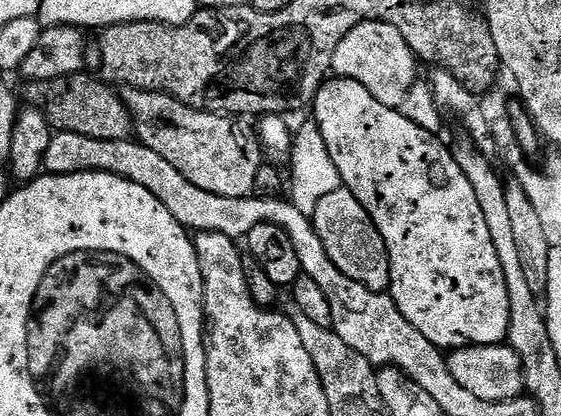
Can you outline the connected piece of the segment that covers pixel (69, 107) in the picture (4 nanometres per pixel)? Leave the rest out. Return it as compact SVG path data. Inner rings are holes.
M89 72L67 74L56 80L26 82L24 88L25 105L38 110L55 131L76 132L80 136L92 136L92 140L127 140L131 137L134 121L122 102L121 93Z

